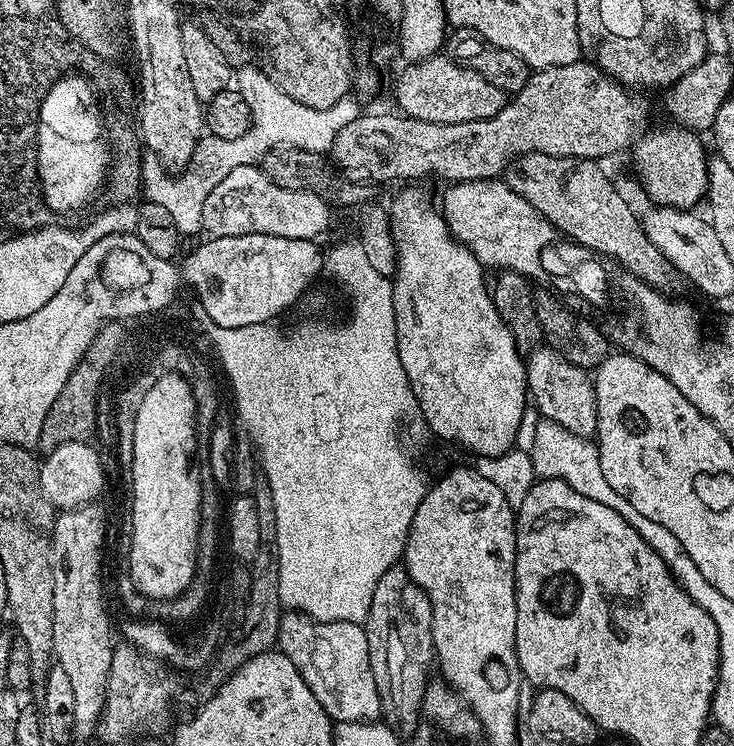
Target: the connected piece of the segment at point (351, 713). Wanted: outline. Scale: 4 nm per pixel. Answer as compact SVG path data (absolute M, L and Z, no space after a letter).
M288 610L281 615L280 618L280 638L278 641L279 651L283 652L286 658L290 658L290 662L294 662L294 666L298 670L298 674L302 674L302 678L306 682L306 686L310 686L310 694L314 694L314 698L318 698L318 702L322 702L322 710L326 710L326 714L332 717L333 721L341 724L359 724L361 722L376 722L381 719L380 716L380 692L382 696L382 688L376 685L376 672L372 669L372 652L368 649L368 636L364 633L366 630L364 624L355 624L354 622L321 622L321 620L312 620L302 612Z

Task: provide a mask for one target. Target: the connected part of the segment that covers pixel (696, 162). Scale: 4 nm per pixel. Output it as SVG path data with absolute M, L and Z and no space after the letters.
M675 122L667 123L661 128L649 127L635 141L630 155L636 163L640 184L653 205L692 210L708 194L709 157L704 156L704 144L700 141L703 139L696 132Z

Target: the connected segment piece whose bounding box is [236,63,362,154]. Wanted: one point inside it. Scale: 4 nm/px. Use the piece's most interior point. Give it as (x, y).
(277, 119)

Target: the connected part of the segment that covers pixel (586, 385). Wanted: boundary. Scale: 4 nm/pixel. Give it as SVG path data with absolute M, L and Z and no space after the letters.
M537 346L527 353L528 394L531 403L543 419L553 420L558 426L568 428L579 436L596 435L596 385L585 369L570 362L560 352L547 346Z

